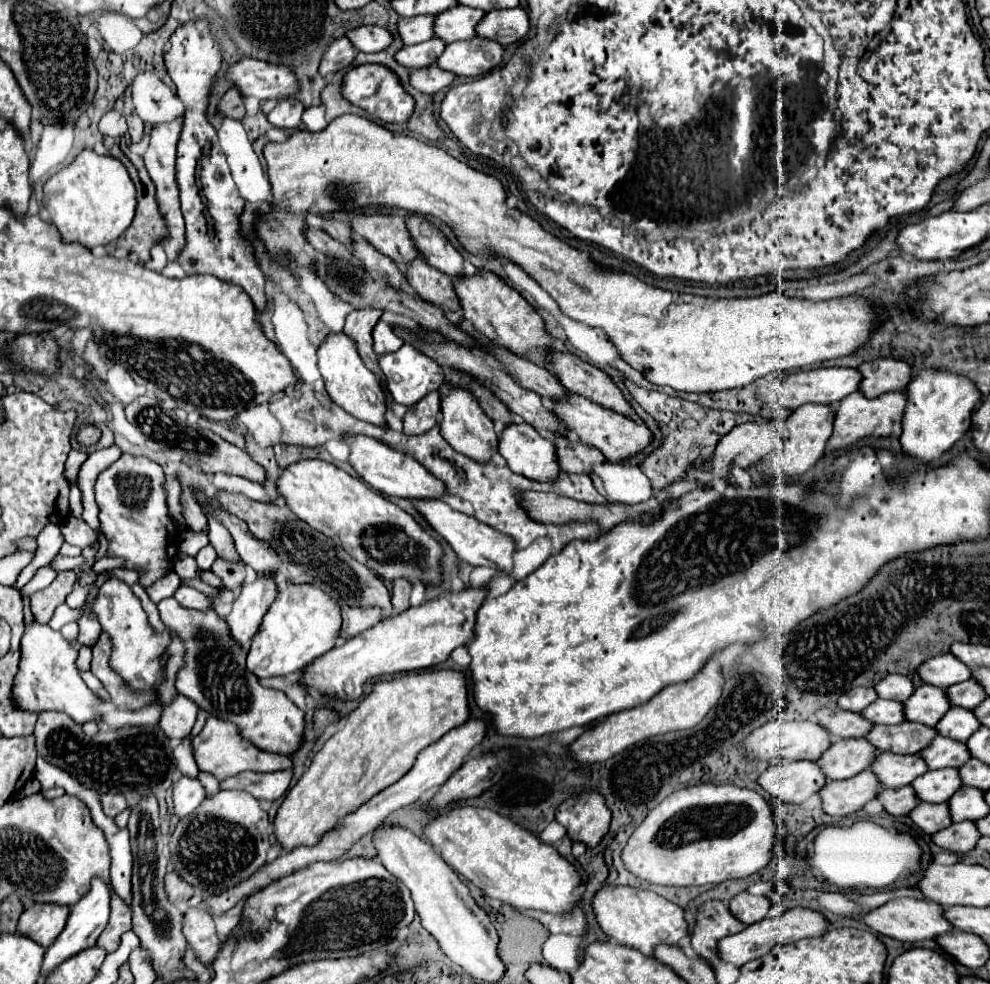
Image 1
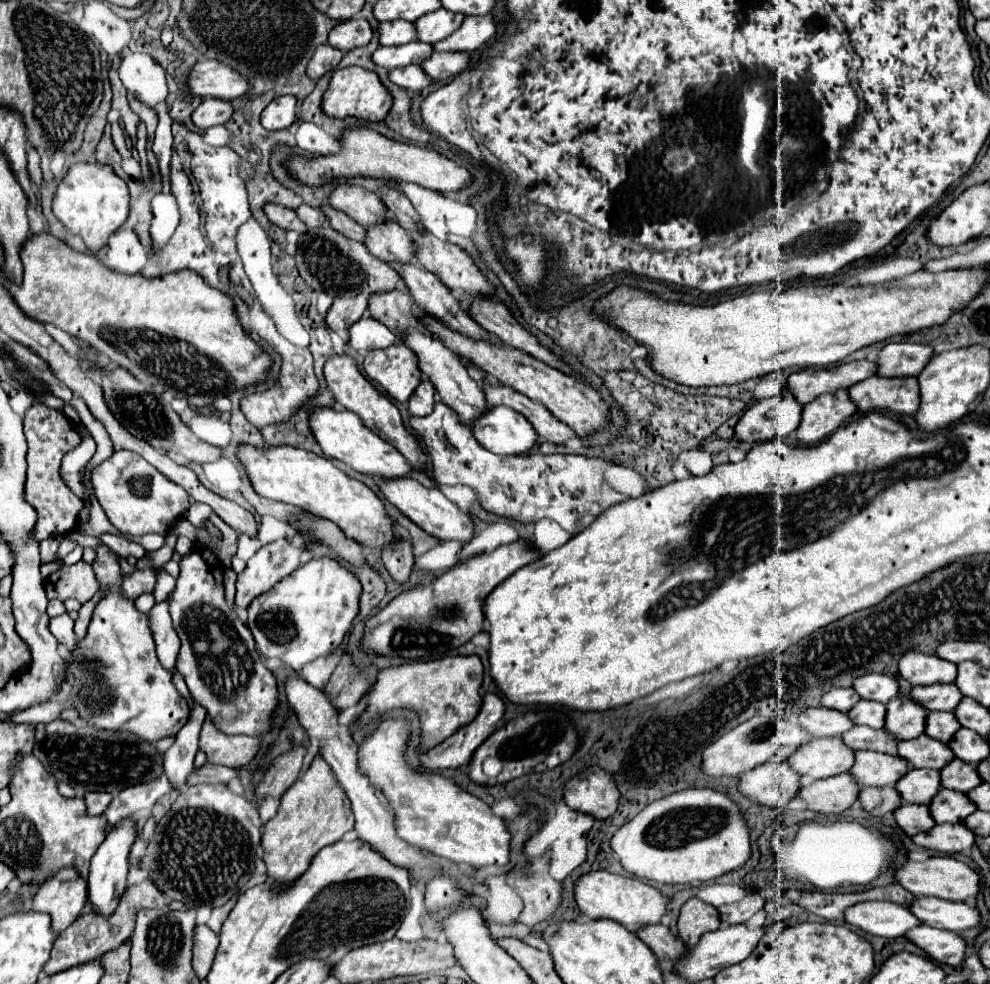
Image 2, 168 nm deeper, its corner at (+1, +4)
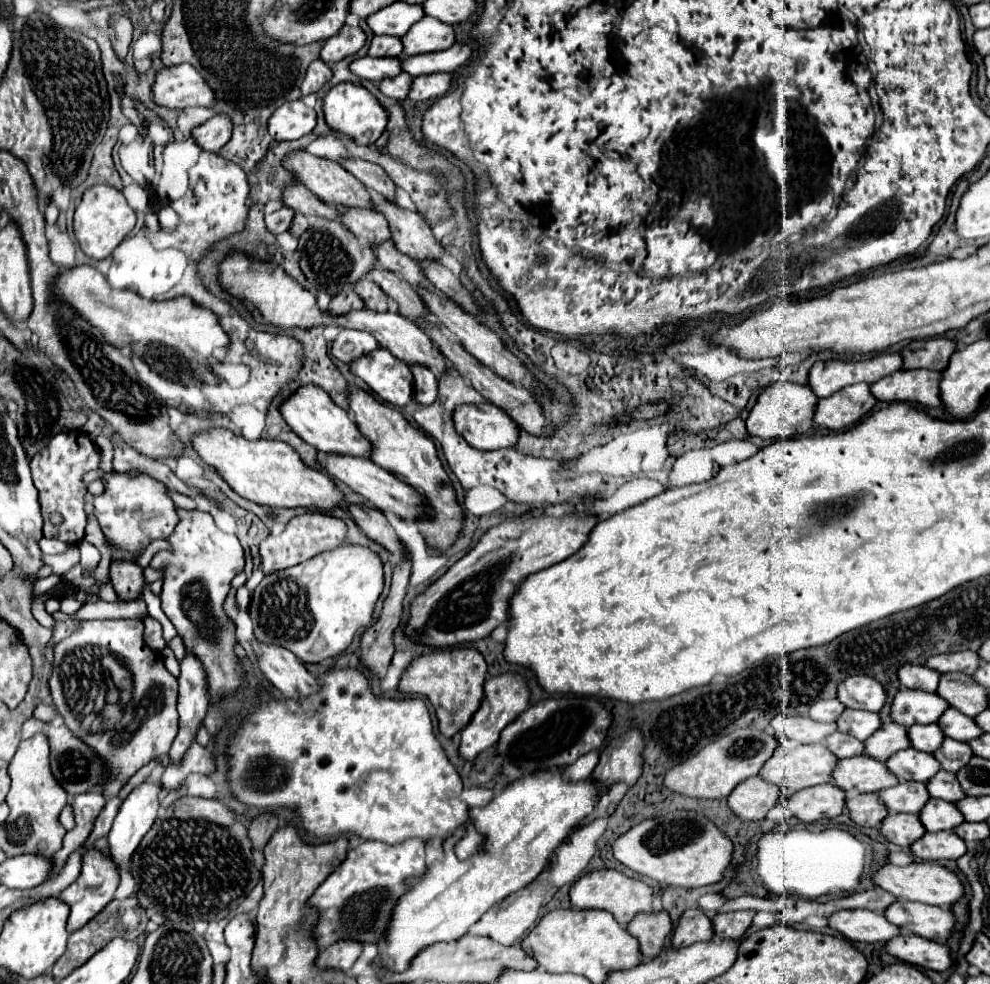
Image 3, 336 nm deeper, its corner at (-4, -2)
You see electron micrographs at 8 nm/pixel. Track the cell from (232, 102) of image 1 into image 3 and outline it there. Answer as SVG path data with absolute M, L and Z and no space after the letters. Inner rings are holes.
M214 115L204 125L192 131L192 139L196 141L196 145L210 153L218 153L230 141L230 137L232 137L232 123L230 119L226 119L226 115Z

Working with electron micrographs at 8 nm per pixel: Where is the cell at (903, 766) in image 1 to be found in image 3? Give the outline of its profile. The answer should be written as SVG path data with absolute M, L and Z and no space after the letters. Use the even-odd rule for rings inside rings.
M868 755L840 759L838 767L834 767L832 779L836 787L850 793L878 793L898 783L884 763L870 759Z

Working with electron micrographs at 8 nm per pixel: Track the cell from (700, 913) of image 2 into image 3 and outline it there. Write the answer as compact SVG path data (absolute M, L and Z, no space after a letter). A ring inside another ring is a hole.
M686 909L672 933L672 947L688 947L692 943L710 941L714 935L710 919L700 909Z

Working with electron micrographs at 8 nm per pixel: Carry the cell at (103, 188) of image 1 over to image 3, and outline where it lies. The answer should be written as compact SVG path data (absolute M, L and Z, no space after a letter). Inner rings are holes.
M94 185L90 187L74 213L74 235L80 243L80 249L92 259L106 259L118 247L118 243L134 229L136 215L124 195L112 185Z

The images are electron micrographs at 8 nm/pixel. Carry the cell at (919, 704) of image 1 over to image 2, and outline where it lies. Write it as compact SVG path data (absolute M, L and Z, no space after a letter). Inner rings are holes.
M897 695L887 703L885 729L895 733L899 739L915 739L925 733L927 709L921 709L909 695Z

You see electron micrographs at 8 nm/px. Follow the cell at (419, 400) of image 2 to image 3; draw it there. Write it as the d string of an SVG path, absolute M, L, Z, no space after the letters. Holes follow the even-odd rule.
M410 365L410 371L414 375L414 399L422 405L430 405L434 403L436 395L438 395L438 379L436 375L422 365Z

